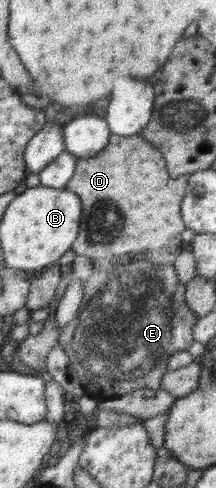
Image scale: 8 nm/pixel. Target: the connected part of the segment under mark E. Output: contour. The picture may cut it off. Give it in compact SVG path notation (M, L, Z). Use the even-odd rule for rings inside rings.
M78 257L74 261L72 275L65 281L59 281L58 293L47 307L49 315L43 322L43 328L36 335L29 335L17 343L16 354L24 365L46 371L49 351L62 346L85 393L99 403L137 389L157 390L167 372L170 356L188 350L194 341L193 331L199 317L187 306L185 284L179 281L173 265L146 267L144 261L136 261L110 271L94 271L94 265L88 263L88 257ZM74 280L83 283L85 297L76 317L60 330L55 322L56 308L62 293Z

